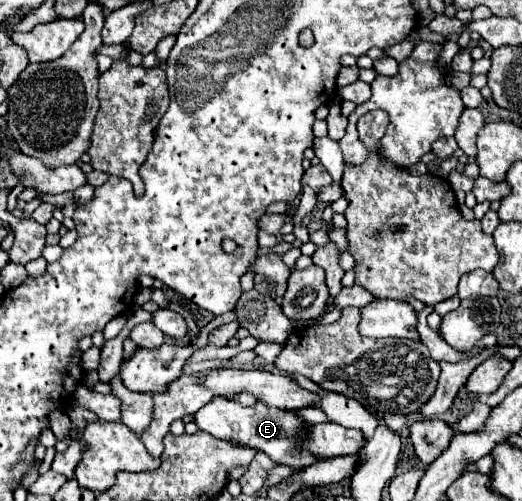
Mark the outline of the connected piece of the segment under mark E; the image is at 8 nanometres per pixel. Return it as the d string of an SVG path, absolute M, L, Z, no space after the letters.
M218 396L208 406L202 406L196 412L194 422L198 424L200 430L212 434L218 440L226 440L226 442L232 442L238 446L250 446L254 450L266 452L276 464L288 464L288 466L300 470L318 460L314 454L308 454L306 450L300 450L300 446L296 446L296 430L300 430L300 426L304 426L304 420L292 410L284 412L280 408L264 406L262 402L256 402L254 406L242 406L236 400Z

